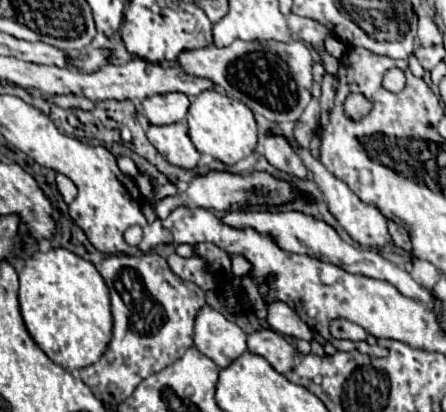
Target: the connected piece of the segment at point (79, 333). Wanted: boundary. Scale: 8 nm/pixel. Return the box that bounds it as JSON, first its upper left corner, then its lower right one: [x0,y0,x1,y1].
[18,249,112,371]

